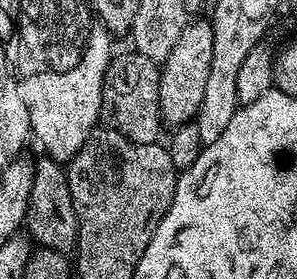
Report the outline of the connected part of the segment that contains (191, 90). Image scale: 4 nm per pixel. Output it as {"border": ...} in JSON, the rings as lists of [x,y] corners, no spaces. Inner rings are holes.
{"border":[[[203,18],[191,19],[180,30],[180,38],[176,46],[172,46],[172,54],[160,66],[160,114],[162,115],[163,125],[177,126],[180,124],[189,124],[197,117],[200,110],[200,102],[204,102],[204,89],[208,82],[208,70],[212,66],[212,26],[209,19]]]}

